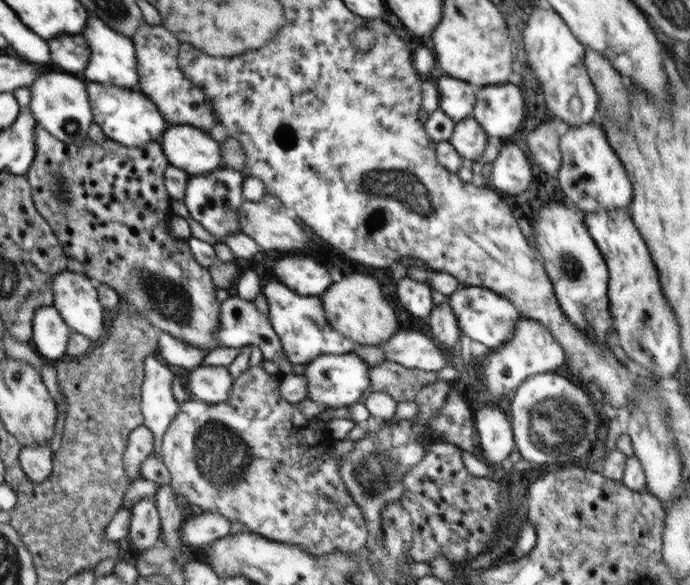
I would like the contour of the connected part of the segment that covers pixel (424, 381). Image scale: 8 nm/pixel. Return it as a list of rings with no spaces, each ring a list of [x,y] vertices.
[[[384,360],[369,368],[370,388],[366,398],[374,392],[384,392],[392,396],[396,402],[415,402],[416,394],[440,379],[443,373],[426,372],[416,368],[406,368],[401,364]]]

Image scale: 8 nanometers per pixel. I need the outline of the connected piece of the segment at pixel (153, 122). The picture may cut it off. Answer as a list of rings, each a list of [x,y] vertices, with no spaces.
[[[87,82],[87,93],[93,112],[93,122],[101,126],[104,134],[113,141],[119,142],[128,148],[143,148],[144,145],[152,144],[154,141],[160,143],[163,132],[169,127],[163,114],[157,106],[141,91],[122,89],[116,85]]]

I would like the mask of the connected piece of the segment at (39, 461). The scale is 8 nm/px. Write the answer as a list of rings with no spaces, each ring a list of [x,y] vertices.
[[[50,443],[21,447],[19,461],[22,470],[33,483],[42,482],[50,476],[53,469],[53,453]]]

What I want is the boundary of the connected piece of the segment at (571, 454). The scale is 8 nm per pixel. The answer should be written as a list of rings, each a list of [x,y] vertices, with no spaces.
[[[560,372],[533,374],[520,387],[510,404],[511,429],[515,450],[528,462],[556,464],[580,458],[596,438],[596,430],[603,419],[594,411],[591,393],[586,393],[571,376],[562,378]]]

